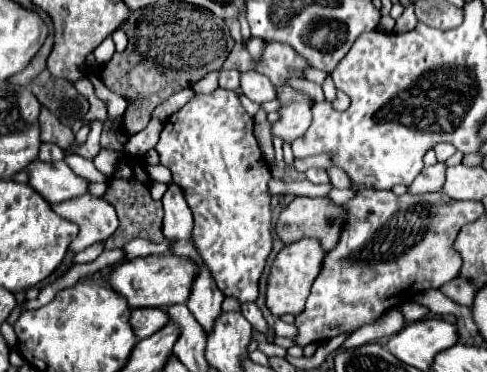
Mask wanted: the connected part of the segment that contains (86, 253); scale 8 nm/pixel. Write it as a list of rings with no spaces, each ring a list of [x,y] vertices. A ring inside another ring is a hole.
[[[97,242],[97,244],[85,248],[83,252],[79,252],[79,254],[75,256],[75,262],[93,262],[101,252],[103,252],[103,244]]]

